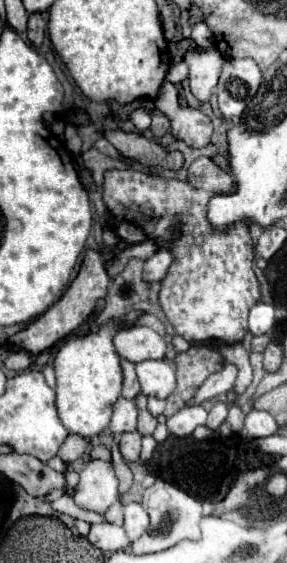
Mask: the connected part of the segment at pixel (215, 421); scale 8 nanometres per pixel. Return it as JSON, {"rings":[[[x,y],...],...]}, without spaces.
{"rings":[[[217,402],[211,410],[209,410],[209,418],[207,418],[207,426],[211,428],[211,430],[217,430],[221,424],[223,424],[223,420],[227,418],[227,404],[223,404],[223,402]]]}

